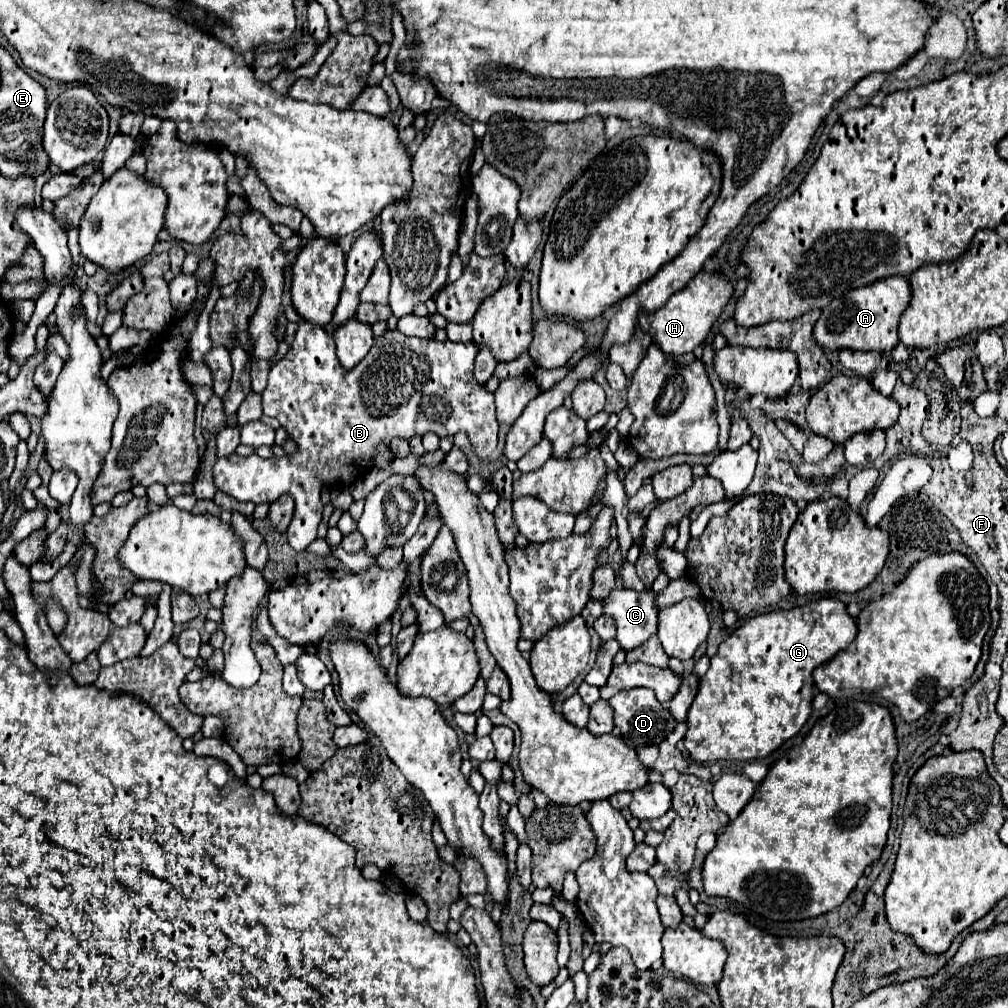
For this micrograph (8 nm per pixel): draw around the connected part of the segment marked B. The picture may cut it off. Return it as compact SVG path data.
M301 321L287 355L271 367L269 381L263 391L263 415L275 417L285 427L287 435L295 441L297 451L293 455L269 459L259 455L239 457L235 453L229 457L219 457L213 467L213 483L219 491L233 495L239 501L253 501L255 505L269 505L281 495L291 495L295 501L295 513L287 529L287 539L295 551L303 551L313 539L317 539L323 513L321 491L333 485L353 485L363 475L363 471L371 467L381 445L389 447L393 439L411 441L413 435L435 433L435 423L445 423L441 433L455 435L457 431L465 431L473 451L481 459L487 459L493 453L497 447L495 405L493 395L473 379L475 357L477 347L473 341L453 343L449 339L419 339L407 337L397 329L387 329L383 335L375 337L373 347L359 365L345 369L337 361L333 335L319 325Z

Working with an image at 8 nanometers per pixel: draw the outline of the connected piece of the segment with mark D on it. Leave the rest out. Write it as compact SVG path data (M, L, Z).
M645 687L621 691L621 693L617 693L615 697L609 699L609 705L613 709L615 727L621 731L623 739L627 739L635 747L661 743L673 731L673 727L677 725L677 721L669 713L669 709L655 699L655 693L651 689L645 689Z

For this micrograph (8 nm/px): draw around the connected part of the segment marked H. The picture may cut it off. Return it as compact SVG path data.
M699 273L689 281L689 285L683 291L671 295L665 307L657 309L653 315L645 317L641 315L639 327L641 331L653 337L653 343L657 343L665 355L675 355L675 357L685 355L707 339L719 313L725 309L731 293L733 287L719 273Z

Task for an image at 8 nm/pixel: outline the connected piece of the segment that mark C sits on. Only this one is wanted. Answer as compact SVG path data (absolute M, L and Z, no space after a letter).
M613 589L609 597L605 597L603 613L613 617L617 627L617 641L623 651L631 651L645 643L657 631L659 609L655 605L657 593L647 589L643 593L633 589Z

